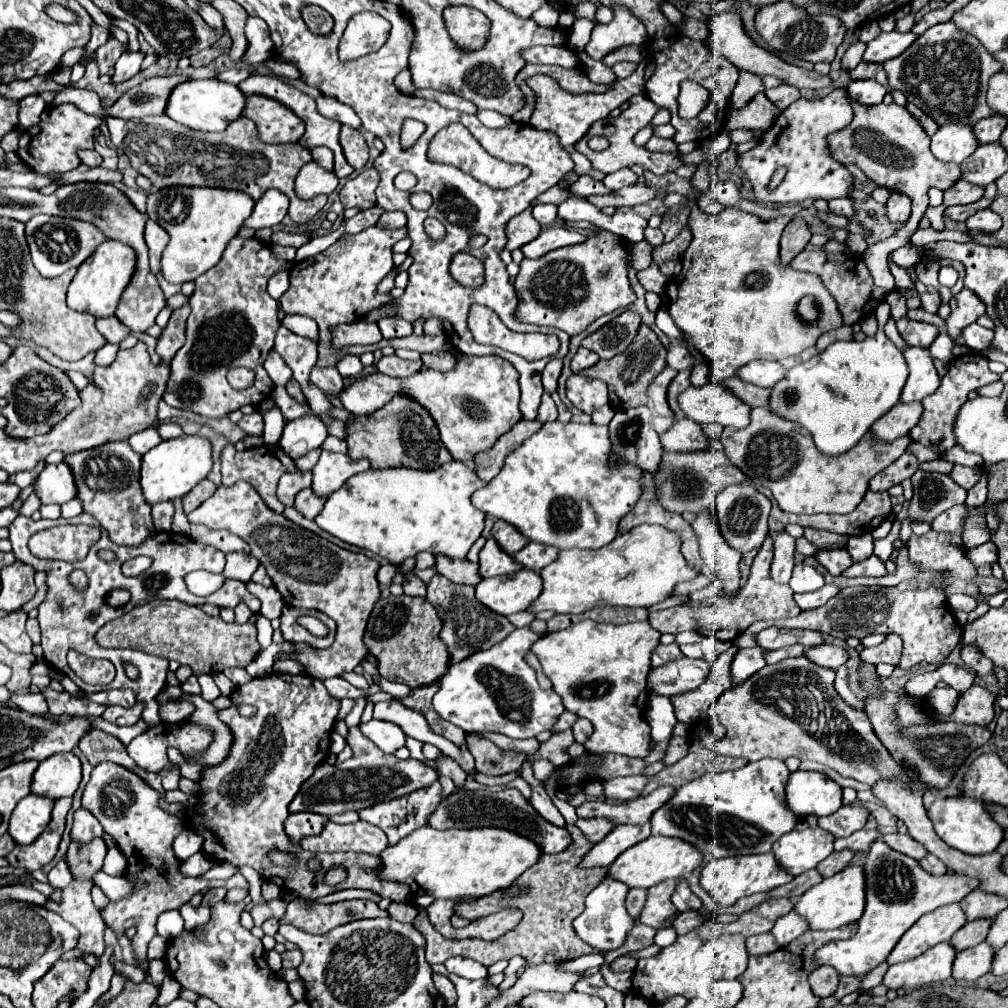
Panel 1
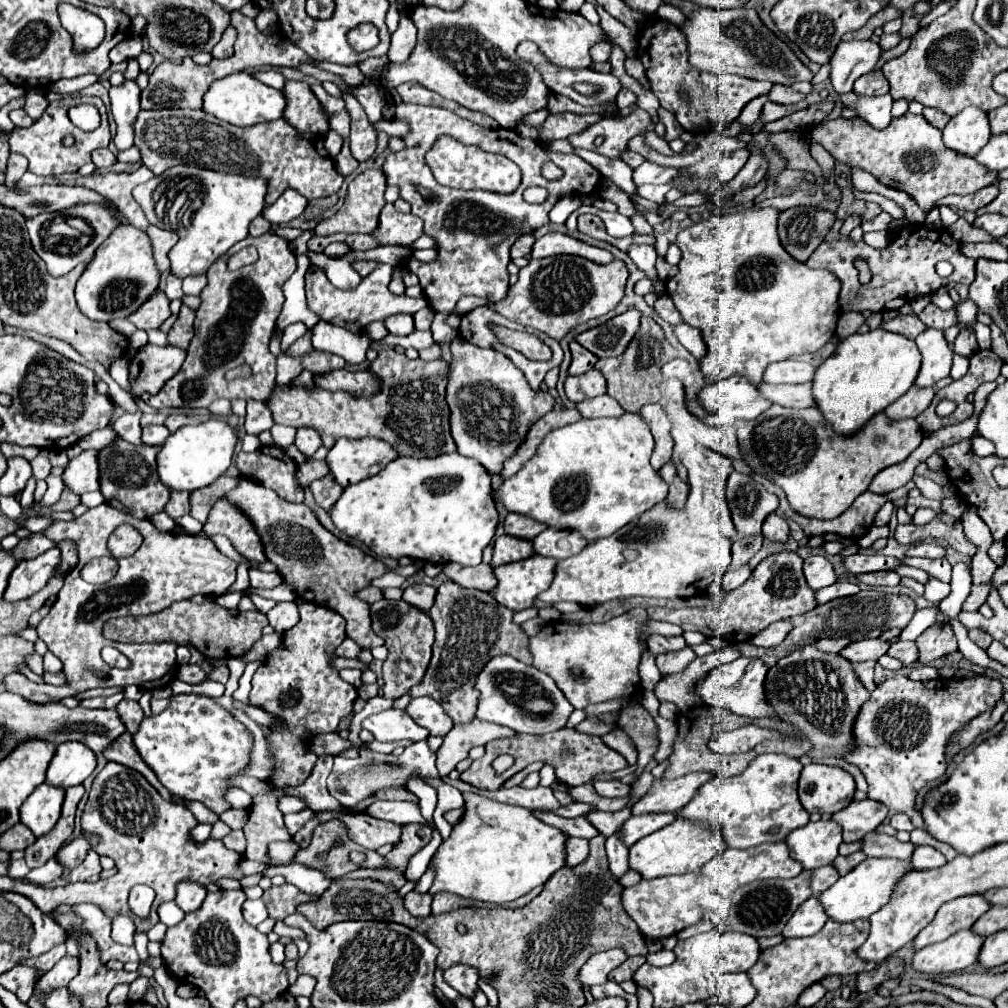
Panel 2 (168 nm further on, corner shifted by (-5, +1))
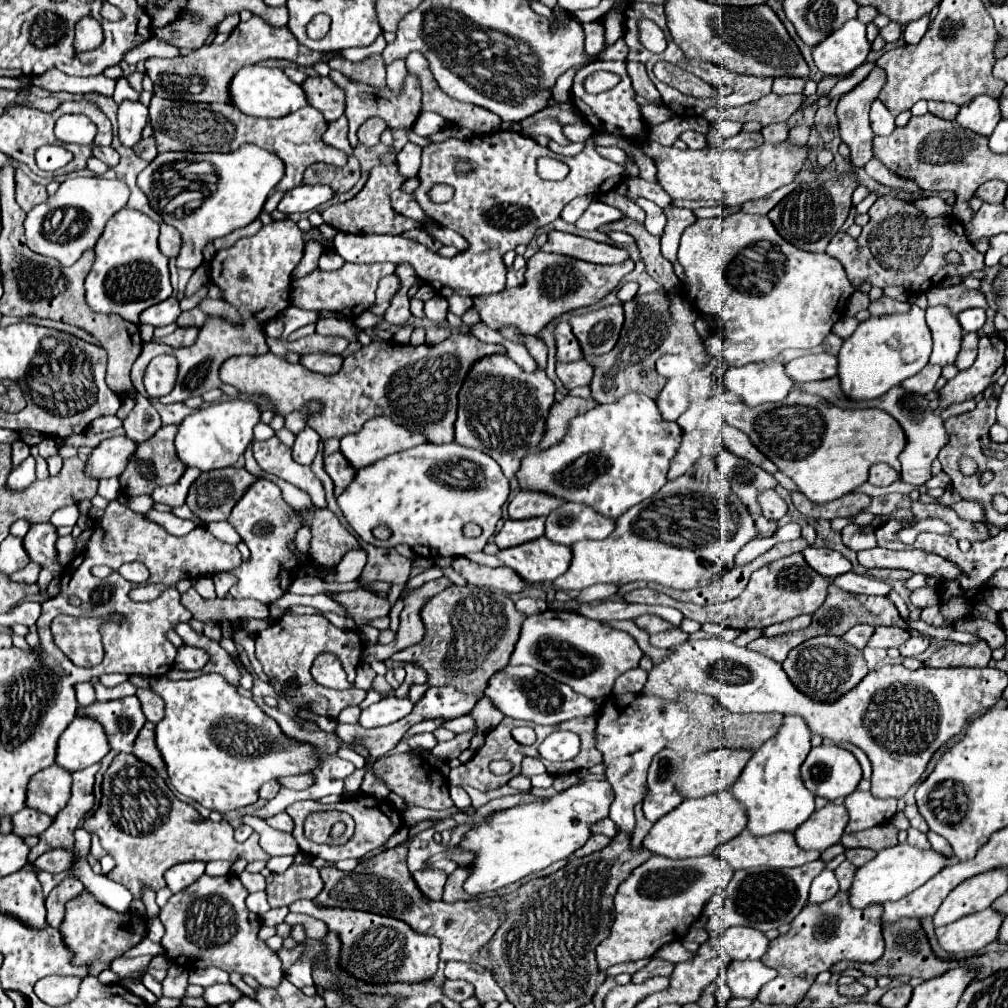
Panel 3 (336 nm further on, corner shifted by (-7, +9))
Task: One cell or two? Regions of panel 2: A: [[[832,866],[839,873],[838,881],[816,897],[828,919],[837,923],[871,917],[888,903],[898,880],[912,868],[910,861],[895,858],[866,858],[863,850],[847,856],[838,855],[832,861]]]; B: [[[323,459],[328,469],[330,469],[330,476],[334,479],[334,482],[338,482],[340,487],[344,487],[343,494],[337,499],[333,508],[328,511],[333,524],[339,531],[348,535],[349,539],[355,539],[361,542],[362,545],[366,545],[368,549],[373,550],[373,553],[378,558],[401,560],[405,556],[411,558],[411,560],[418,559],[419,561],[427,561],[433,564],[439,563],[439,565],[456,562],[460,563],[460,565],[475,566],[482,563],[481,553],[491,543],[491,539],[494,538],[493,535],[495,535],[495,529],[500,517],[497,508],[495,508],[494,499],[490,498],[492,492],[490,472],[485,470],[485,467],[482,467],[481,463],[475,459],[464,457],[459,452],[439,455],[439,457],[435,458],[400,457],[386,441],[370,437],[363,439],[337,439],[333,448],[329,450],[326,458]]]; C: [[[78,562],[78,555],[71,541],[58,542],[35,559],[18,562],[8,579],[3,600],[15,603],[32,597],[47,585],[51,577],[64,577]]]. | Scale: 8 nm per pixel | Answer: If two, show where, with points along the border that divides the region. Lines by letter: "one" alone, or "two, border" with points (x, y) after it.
A: two, border (866, 858), (845, 874), (839, 876)
B: two, border (397, 456), (376, 474), (349, 484), (344, 488)
C: two, border (57, 545), (60, 557), (53, 570), (53, 576)

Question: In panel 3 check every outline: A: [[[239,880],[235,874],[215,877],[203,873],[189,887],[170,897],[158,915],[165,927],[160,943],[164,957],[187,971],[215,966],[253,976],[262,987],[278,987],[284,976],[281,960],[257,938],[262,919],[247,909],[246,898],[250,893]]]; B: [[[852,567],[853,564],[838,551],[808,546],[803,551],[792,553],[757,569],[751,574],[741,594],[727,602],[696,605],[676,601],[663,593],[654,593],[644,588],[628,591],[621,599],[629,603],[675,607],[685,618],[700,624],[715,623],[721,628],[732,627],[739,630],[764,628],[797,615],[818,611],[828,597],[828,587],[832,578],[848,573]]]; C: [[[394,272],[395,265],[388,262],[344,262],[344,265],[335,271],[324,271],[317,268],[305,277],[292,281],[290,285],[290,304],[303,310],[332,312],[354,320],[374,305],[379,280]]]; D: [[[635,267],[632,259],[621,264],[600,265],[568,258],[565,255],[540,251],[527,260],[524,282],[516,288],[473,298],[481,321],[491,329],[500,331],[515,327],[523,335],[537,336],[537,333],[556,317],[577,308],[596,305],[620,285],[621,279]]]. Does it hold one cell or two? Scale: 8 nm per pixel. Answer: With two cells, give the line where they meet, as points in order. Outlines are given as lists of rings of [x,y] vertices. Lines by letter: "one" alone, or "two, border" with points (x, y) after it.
A: one
B: two, border (800, 551), (804, 560), (830, 581)
C: one
D: one

